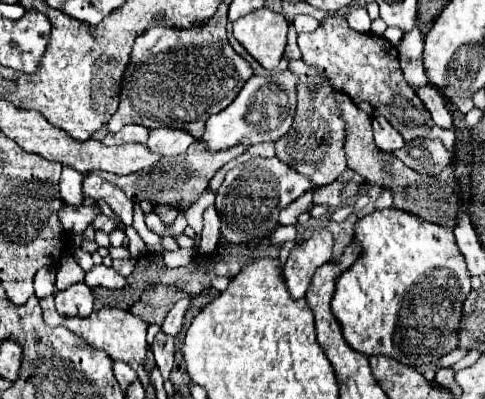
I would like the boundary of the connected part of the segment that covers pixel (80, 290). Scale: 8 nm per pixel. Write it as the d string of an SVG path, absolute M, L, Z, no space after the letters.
M79 282L55 296L57 312L63 316L87 316L93 312L93 292L87 284Z

